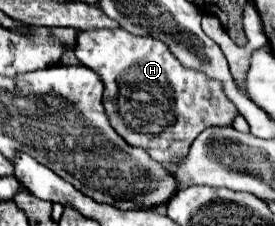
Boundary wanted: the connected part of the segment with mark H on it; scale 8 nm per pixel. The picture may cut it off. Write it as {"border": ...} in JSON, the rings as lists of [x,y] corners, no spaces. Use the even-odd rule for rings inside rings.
{"border":[[[122,28],[82,32],[76,42],[74,54],[80,62],[88,62],[90,68],[112,68],[112,76],[104,78],[104,86],[106,86],[104,108],[106,108],[110,126],[114,130],[118,130],[118,134],[126,142],[130,142],[130,146],[146,150],[152,160],[156,160],[164,166],[186,156],[190,142],[194,142],[194,138],[204,128],[228,126],[228,124],[232,124],[234,116],[238,114],[238,110],[226,98],[220,82],[214,82],[194,70],[182,68],[182,64],[166,50],[166,44],[162,44],[154,38],[138,38],[132,34],[126,34],[126,30],[122,30]]]}

